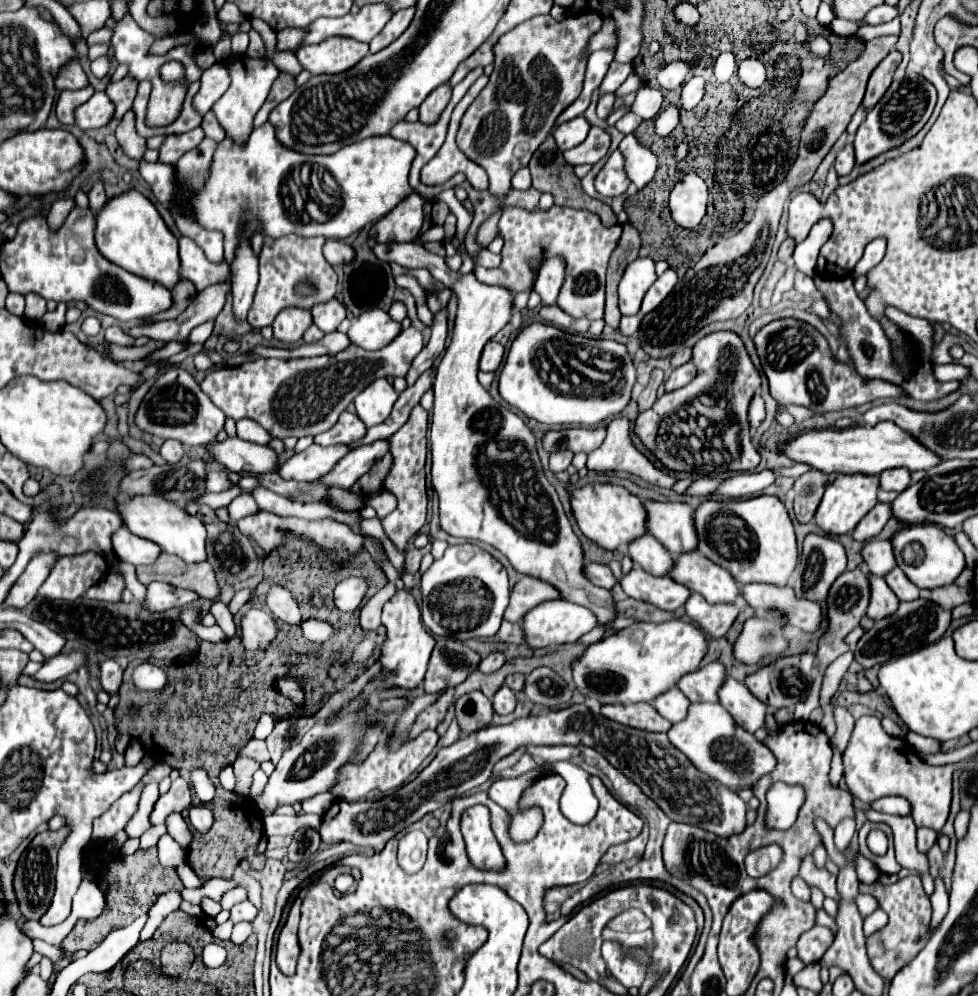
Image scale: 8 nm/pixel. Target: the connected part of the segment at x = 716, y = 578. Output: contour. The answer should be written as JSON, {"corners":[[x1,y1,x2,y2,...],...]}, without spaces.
{"corners":[[698,550,676,556,668,576,688,590,702,594,710,604,732,604,740,598,736,580,722,566,708,562]]}

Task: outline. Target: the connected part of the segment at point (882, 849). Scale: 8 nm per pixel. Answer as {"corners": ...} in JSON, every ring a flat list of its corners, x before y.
{"corners":[[871,831,868,834,868,848,870,848,872,854,886,854,888,840,886,840,882,831]]}

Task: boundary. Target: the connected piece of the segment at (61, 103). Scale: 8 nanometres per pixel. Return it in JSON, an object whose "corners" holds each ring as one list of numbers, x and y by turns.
{"corners":[[86,86,84,90,76,90,76,92,70,92,70,90,64,90,60,92,60,98,56,102,56,116,62,124,74,124,74,110,88,102,90,96,94,94,94,88,92,86]]}

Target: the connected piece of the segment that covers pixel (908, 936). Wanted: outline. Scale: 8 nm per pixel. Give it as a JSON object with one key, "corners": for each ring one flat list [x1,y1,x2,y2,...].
{"corners":[[920,876,902,878,892,886,886,886,880,882,860,884,860,894,874,896,878,900,878,906,890,916,890,922,884,930,866,938,866,950,868,950,870,964,884,980,890,980,902,966,906,966,912,958,916,958,916,954,924,948,924,944,930,938,930,928,928,928,930,914,932,914,930,898,926,896,922,888]]}

